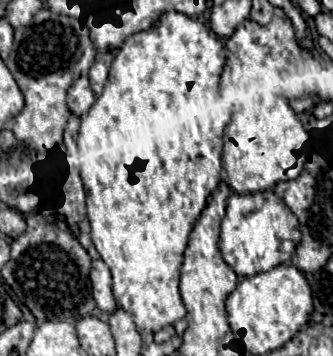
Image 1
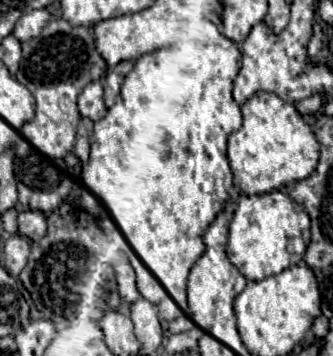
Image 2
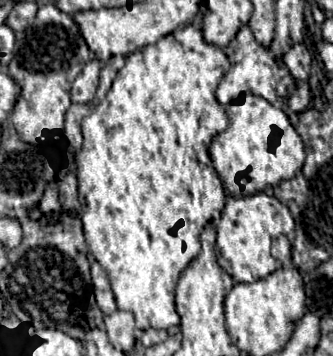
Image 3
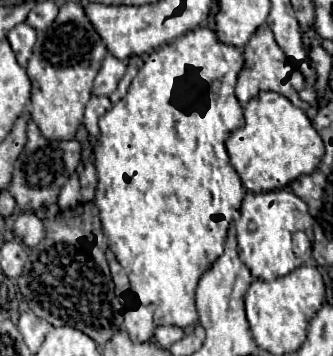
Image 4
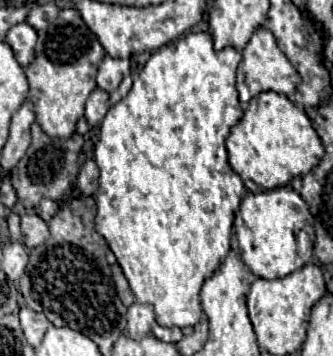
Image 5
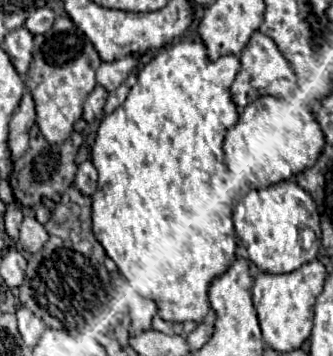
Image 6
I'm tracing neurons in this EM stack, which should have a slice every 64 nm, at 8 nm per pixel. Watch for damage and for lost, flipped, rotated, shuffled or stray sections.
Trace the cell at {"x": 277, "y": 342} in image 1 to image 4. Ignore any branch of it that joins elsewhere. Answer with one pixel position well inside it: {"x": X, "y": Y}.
{"x": 279, "y": 312}

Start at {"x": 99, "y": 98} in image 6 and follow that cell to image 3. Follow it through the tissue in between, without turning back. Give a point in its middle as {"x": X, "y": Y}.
{"x": 76, "y": 114}

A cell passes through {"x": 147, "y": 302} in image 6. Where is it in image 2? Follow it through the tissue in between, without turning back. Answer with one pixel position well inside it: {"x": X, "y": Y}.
{"x": 148, "y": 330}

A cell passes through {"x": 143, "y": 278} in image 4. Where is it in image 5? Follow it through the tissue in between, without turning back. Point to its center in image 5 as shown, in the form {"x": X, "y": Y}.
{"x": 167, "y": 199}

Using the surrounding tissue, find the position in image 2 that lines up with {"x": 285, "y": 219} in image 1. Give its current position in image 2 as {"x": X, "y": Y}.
{"x": 295, "y": 219}

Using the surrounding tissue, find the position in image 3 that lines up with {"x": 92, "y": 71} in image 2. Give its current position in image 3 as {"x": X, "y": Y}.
{"x": 82, "y": 63}

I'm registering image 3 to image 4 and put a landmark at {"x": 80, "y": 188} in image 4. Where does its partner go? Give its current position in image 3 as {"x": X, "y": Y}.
{"x": 62, "y": 191}

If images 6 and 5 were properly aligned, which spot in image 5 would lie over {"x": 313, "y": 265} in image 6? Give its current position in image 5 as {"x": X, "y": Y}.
{"x": 310, "y": 269}

